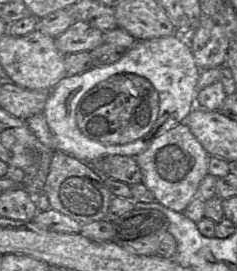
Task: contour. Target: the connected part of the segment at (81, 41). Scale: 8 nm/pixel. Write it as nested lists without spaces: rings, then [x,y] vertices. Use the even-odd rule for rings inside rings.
[[[78,21],[55,38],[57,49],[64,55],[92,51],[104,43],[103,31]]]

